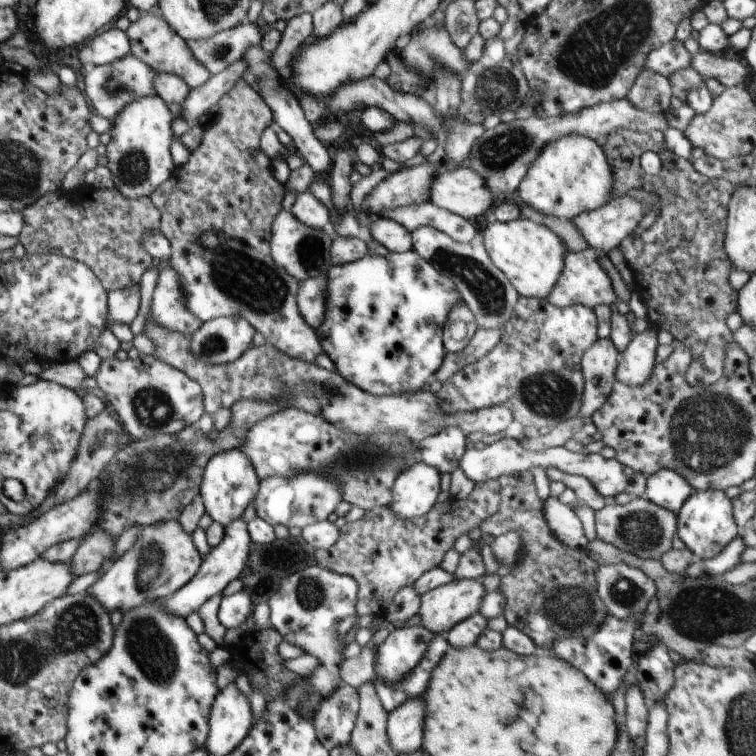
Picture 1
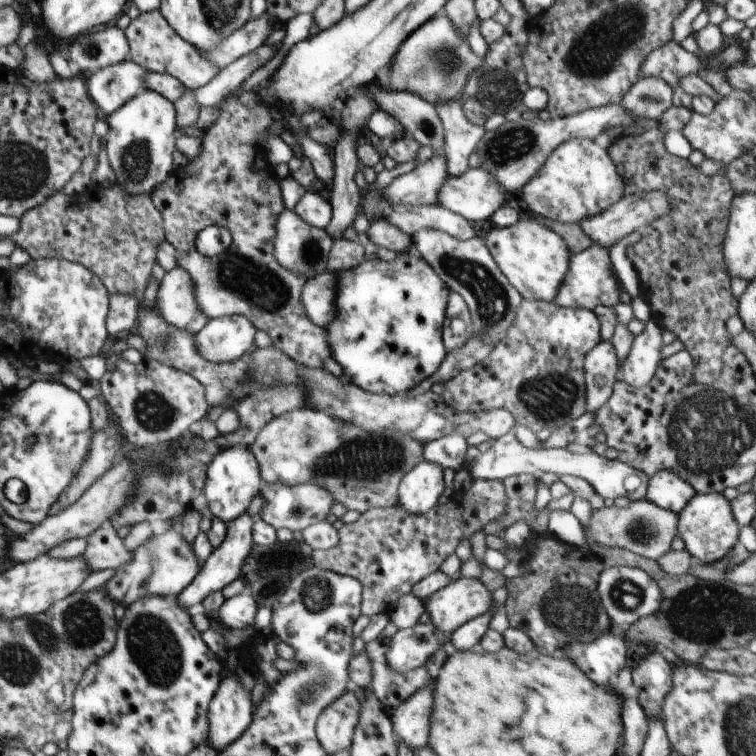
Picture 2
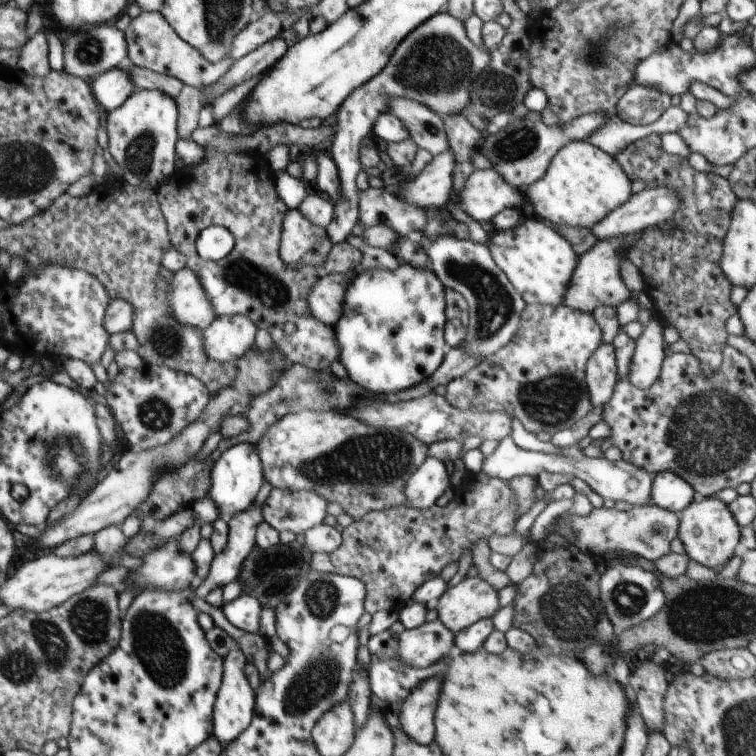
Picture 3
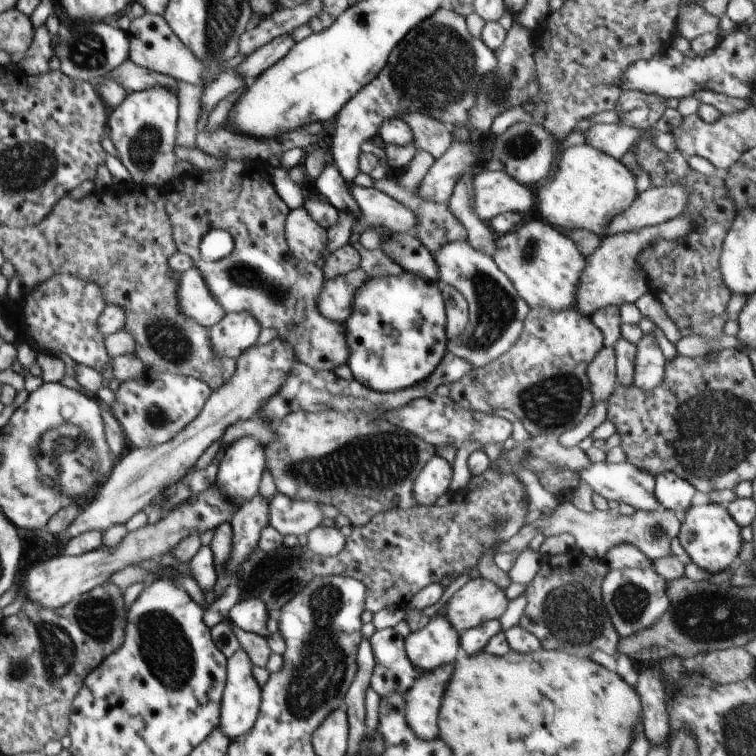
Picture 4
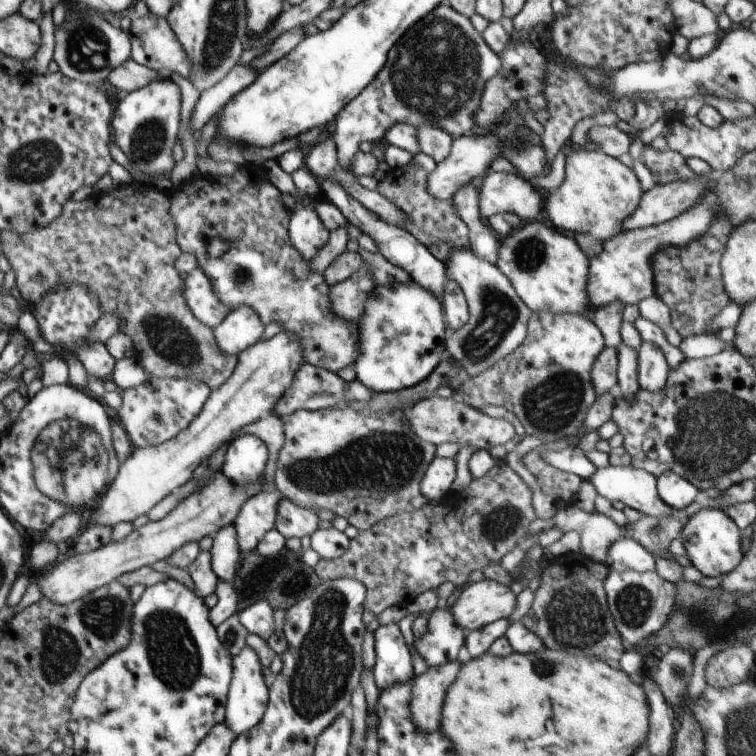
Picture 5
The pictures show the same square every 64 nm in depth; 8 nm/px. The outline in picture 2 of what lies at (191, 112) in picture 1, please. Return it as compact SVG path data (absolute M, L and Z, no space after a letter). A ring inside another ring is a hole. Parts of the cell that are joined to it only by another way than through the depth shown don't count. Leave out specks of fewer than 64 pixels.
M264 43L256 50L225 66L208 84L194 90L202 106L216 106L236 90L255 70L263 67L281 48L280 43Z

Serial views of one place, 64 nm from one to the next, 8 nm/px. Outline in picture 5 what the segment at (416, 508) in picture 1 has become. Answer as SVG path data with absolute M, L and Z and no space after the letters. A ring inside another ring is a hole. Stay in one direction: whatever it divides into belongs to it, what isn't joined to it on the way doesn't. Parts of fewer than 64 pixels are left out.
M434 456L434 460L426 468L426 472L422 476L422 482L420 482L422 498L426 498L429 503L437 502L451 492L452 482L455 479L455 458Z

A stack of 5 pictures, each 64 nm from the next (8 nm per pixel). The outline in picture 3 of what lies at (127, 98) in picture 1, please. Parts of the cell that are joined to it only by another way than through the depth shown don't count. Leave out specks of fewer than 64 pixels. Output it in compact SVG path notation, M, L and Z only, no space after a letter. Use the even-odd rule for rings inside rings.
M123 65L102 73L90 83L96 100L106 111L114 110L134 92L135 84L129 79L129 73Z

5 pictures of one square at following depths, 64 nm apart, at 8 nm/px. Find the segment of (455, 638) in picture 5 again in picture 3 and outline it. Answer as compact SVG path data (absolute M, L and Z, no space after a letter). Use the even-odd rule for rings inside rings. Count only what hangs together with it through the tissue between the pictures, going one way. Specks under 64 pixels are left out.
M430 617L422 626L406 629L397 636L400 649L398 657L410 667L427 669L443 658L451 658L450 650L455 645L455 634L438 618Z

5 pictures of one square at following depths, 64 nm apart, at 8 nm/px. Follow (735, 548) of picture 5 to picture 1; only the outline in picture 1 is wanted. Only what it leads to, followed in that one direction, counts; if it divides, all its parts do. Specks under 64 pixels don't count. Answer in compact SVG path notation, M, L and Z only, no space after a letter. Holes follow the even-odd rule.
M695 491L677 512L677 535L697 559L718 556L725 546L739 536L740 530L733 517L732 501L724 491Z

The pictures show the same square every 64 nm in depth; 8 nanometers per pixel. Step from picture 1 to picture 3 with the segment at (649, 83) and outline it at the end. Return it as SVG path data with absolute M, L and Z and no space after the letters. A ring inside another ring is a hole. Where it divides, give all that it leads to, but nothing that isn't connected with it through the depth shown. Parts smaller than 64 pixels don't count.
M632 85L619 98L615 106L618 118L634 125L644 125L658 120L670 107L670 95L654 88Z

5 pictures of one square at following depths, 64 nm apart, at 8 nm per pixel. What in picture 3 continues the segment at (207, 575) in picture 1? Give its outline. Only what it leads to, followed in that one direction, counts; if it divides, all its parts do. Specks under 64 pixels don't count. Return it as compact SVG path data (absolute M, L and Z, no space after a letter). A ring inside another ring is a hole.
M252 503L228 522L228 540L224 550L212 559L209 577L195 585L197 597L205 599L216 586L236 580L242 563L256 545L257 526L264 522L263 510Z

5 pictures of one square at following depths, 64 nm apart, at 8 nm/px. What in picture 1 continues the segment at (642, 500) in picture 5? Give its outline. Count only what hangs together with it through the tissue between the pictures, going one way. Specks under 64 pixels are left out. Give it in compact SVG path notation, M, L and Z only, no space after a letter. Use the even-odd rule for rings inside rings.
M502 436L502 438L489 443L483 450L466 449L460 459L459 466L470 480L486 482L487 480L499 479L502 475L515 475L520 472L530 471L533 468L556 468L568 474L578 474L587 478L594 488L607 500L617 494L628 493L633 497L644 497L647 483L645 474L632 470L629 466L621 463L618 459L606 459L600 453L570 452L565 446L552 447L543 451L531 451L522 446L520 440Z

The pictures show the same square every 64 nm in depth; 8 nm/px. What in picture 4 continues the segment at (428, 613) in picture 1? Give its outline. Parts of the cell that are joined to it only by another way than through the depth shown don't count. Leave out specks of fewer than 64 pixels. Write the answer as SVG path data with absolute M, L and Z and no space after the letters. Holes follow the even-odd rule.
M480 577L468 580L456 591L441 613L460 634L500 618L509 605L505 590Z

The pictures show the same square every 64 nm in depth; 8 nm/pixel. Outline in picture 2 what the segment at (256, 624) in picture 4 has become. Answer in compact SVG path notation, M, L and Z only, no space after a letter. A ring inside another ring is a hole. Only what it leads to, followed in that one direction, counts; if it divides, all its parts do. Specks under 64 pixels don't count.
M247 591L225 599L224 604L219 608L220 620L230 629L254 626L254 617L258 608L256 599Z

